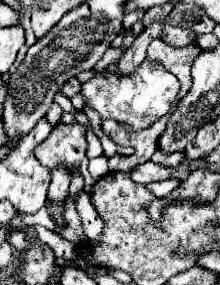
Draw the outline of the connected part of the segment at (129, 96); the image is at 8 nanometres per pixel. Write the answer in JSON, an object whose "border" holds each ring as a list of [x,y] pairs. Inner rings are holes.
{"border":[[[143,62],[135,74],[119,76],[117,72],[97,74],[91,82],[81,86],[81,94],[91,108],[99,112],[101,118],[111,118],[131,130],[143,130],[151,126],[157,118],[171,110],[173,100],[179,92],[179,80],[159,64]]]}

